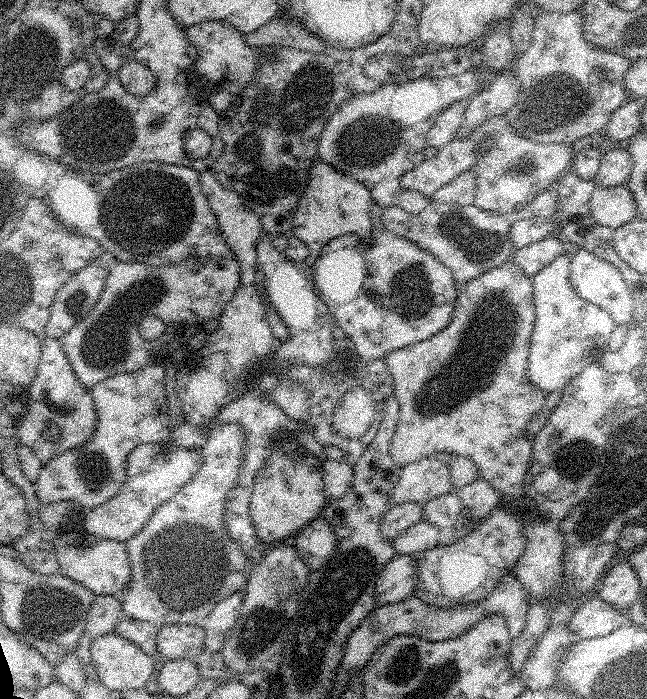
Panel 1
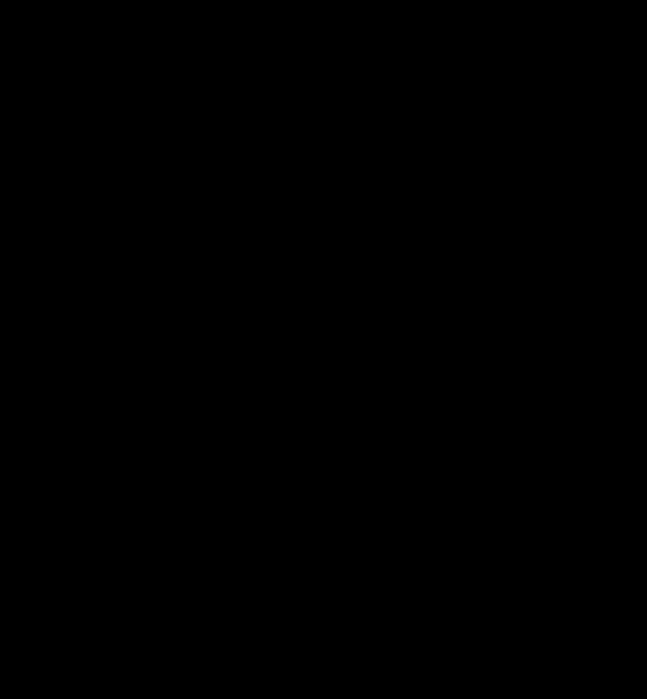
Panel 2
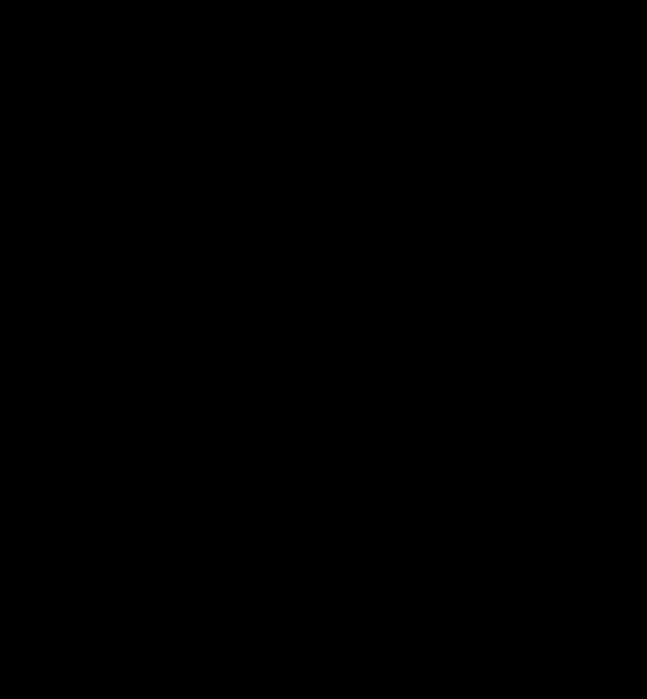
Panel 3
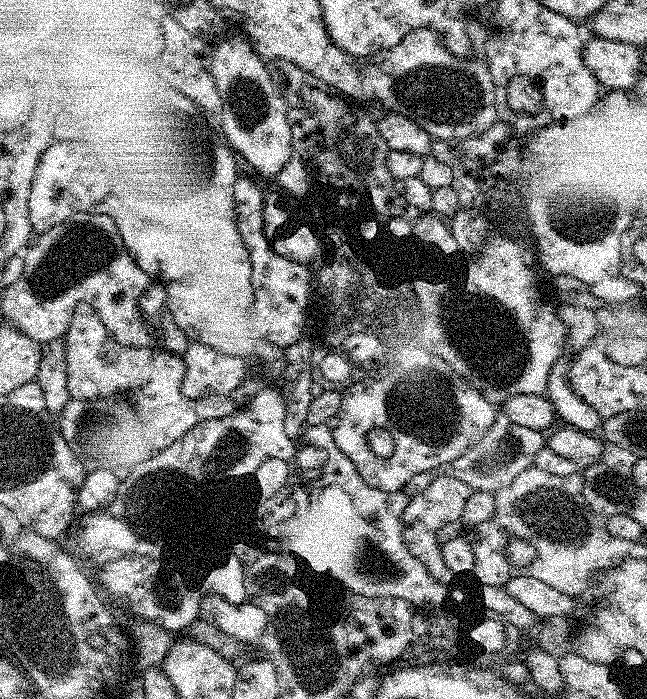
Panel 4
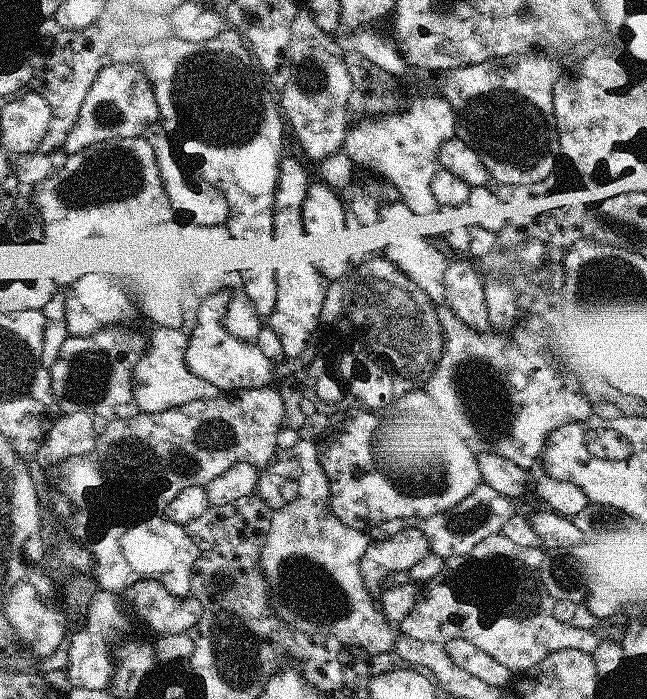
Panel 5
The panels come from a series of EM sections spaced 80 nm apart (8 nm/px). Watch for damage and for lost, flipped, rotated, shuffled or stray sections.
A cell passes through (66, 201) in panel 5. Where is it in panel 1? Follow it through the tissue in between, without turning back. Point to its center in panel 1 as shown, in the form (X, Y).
(131, 410)

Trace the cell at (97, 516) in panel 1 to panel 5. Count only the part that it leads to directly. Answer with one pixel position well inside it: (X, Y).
(194, 201)

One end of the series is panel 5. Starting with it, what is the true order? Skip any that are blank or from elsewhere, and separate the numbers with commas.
5, 4, 1

